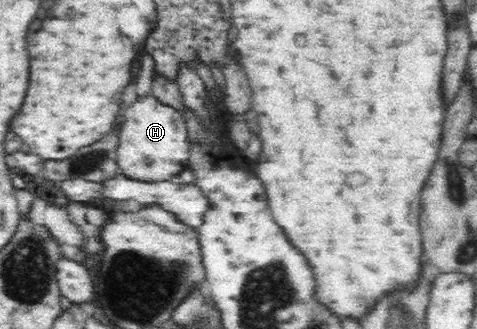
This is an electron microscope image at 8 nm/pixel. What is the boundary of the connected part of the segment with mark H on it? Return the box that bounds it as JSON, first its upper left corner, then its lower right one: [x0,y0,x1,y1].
[116,93,190,181]

